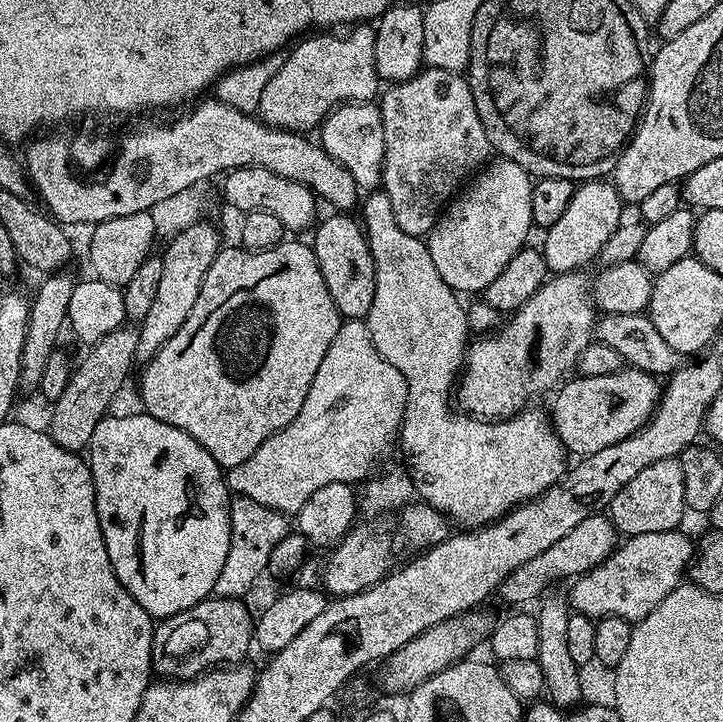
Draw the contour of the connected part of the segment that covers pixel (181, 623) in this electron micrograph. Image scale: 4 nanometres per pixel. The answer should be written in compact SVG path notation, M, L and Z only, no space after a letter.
M220 597L209 598L198 602L190 610L182 610L178 614L169 616L167 618L161 619L159 623L155 625L152 634L152 671L157 677L167 678L170 680L191 680L200 675L201 672L206 672L214 668L221 666L231 666L237 662L243 661L245 659L244 655L248 652L248 647L251 649L254 644L254 612L244 605L245 601L243 599L232 599L230 597Z

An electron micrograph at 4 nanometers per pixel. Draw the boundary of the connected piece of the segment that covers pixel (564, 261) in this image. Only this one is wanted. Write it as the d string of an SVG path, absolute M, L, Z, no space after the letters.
M604 178L583 181L577 187L574 198L570 198L570 206L566 206L562 218L558 218L558 222L554 222L554 226L543 233L542 251L549 273L575 272L583 269L583 264L590 263L592 259L595 261L602 246L610 242L610 234L614 234L614 230L622 223L620 207L622 201L615 183Z

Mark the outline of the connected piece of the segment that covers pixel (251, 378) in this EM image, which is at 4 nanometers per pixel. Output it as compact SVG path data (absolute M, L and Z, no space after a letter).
M285 238L278 246L270 250L249 252L243 246L236 248L221 247L220 253L206 270L206 278L202 278L202 290L198 290L198 302L194 302L194 310L190 310L190 318L182 322L178 334L154 354L154 358L143 365L144 373L140 376L140 400L143 411L175 428L181 428L190 438L194 438L218 461L220 467L227 470L246 462L262 442L266 442L275 432L280 432L298 418L298 410L302 410L302 402L306 402L306 393L310 391L310 382L314 382L314 374L318 374L318 366L322 366L322 358L326 358L326 350L334 342L334 334L338 334L342 317L330 298L330 290L326 290L326 282L322 278L322 270L316 261L311 243L300 241L300 238Z

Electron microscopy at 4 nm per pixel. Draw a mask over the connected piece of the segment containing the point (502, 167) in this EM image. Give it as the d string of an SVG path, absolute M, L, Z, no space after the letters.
M496 158L467 185L468 192L467 188L461 191L441 212L439 220L426 237L426 243L430 258L434 258L434 266L438 269L438 274L442 274L442 282L446 282L446 286L450 286L458 294L483 293L484 288L490 286L490 282L494 282L494 278L498 278L502 270L506 270L506 262L510 262L510 258L514 258L514 254L518 254L529 243L528 231L533 231L534 228L530 214L533 183L533 177L522 170L518 162Z

